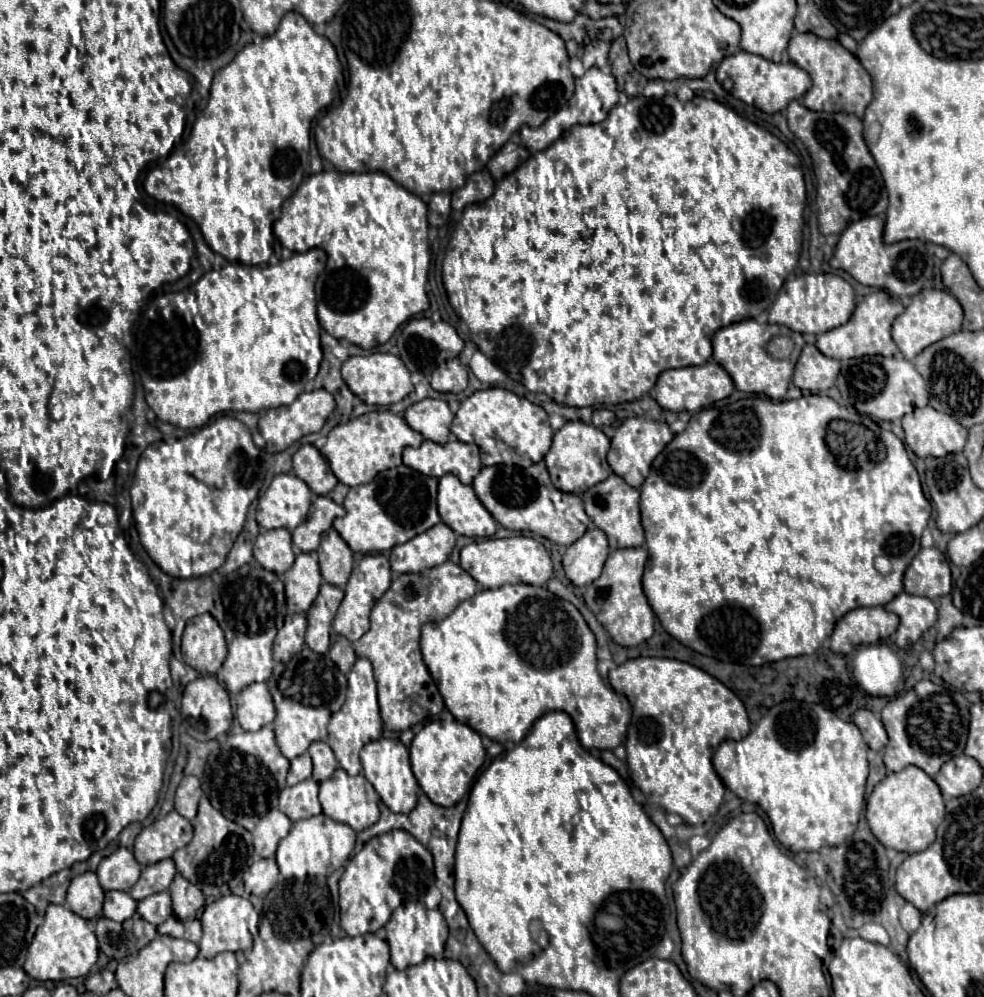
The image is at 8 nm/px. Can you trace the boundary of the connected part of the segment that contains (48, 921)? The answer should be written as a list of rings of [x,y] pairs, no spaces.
[[[49,905],[43,925],[37,929],[35,939],[29,947],[25,971],[37,981],[63,981],[73,977],[85,977],[90,973],[99,957],[99,946],[95,937],[96,920],[81,919],[65,905]]]

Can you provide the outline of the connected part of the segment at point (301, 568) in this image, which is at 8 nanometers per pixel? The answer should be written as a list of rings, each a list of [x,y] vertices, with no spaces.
[[[297,553],[293,567],[285,573],[287,607],[293,613],[305,613],[321,587],[321,571],[313,553]]]

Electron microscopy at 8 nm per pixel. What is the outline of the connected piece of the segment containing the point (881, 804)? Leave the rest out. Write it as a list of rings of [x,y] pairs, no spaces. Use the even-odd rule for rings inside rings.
[[[909,765],[899,773],[887,773],[887,777],[875,785],[867,799],[865,817],[873,835],[885,847],[917,853],[935,841],[935,831],[945,819],[945,803],[939,785],[923,769]]]

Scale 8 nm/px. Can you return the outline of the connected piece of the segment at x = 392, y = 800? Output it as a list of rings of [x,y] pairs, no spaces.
[[[377,739],[363,747],[361,751],[361,765],[363,775],[369,779],[369,783],[379,793],[381,801],[393,811],[393,813],[409,813],[417,803],[417,779],[411,771],[409,763],[409,749],[399,739]]]

